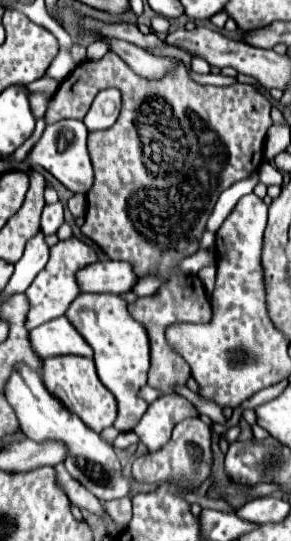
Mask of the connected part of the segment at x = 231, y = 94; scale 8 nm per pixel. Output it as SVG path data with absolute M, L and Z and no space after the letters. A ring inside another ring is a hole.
M108 52L100 60L86 60L82 62L64 82L60 82L60 88L56 94L48 100L48 110L44 114L46 124L54 124L64 118L78 118L82 120L86 112L90 110L92 100L100 90L106 88L118 88L122 94L122 108L116 124L112 128L90 132L88 136L88 150L94 164L94 186L86 194L88 208L86 208L86 222L80 228L86 238L90 238L110 260L122 260L132 264L132 270L138 278L144 276L160 276L164 284L158 288L156 294L148 298L140 298L134 304L128 304L128 314L134 320L140 320L144 328L148 328L148 340L150 340L150 370L148 370L148 384L162 394L170 394L174 384L186 384L190 378L190 366L186 360L170 348L166 342L166 328L174 322L207 323L212 318L212 308L206 300L204 284L198 276L186 276L176 270L180 260L194 254L200 248L200 238L206 230L206 220L212 214L212 208L222 194L222 190L230 188L234 182L248 178L260 164L262 164L262 146L268 128L272 126L270 118L270 100L260 94L254 86L240 86L238 82L232 86L202 86L194 82L188 74L188 70L182 62L176 70L164 76L164 80L142 80L142 76L136 76L132 68L114 52ZM150 98L162 98L172 106L174 116L180 122L180 128L186 136L188 152L184 158L180 158L180 172L166 172L160 176L154 176L148 172L144 160L142 160L142 142L136 126L136 116L140 110L140 104L148 102Z

